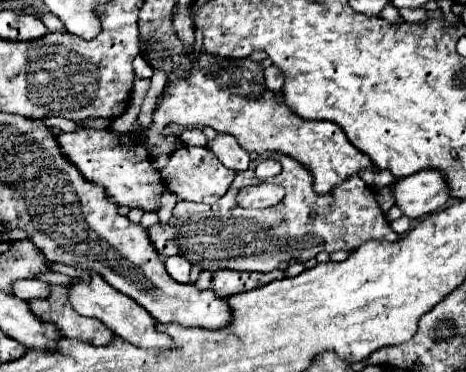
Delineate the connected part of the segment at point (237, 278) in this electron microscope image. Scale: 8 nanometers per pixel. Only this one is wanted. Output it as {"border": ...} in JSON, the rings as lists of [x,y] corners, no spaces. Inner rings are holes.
{"border":[[[219,269],[213,273],[213,291],[217,297],[223,297],[223,299],[243,291],[251,291],[259,285],[261,283],[257,281],[257,273],[231,271],[231,269]]]}

